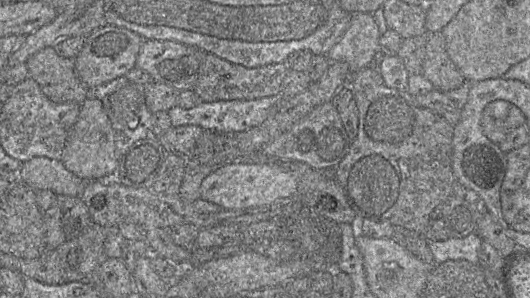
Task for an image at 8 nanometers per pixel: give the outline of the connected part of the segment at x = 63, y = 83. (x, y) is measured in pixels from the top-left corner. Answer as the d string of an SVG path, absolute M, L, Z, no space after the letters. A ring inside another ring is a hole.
M54 46L46 47L26 61L29 76L54 103L82 104L91 95L75 71L74 60L58 55Z

